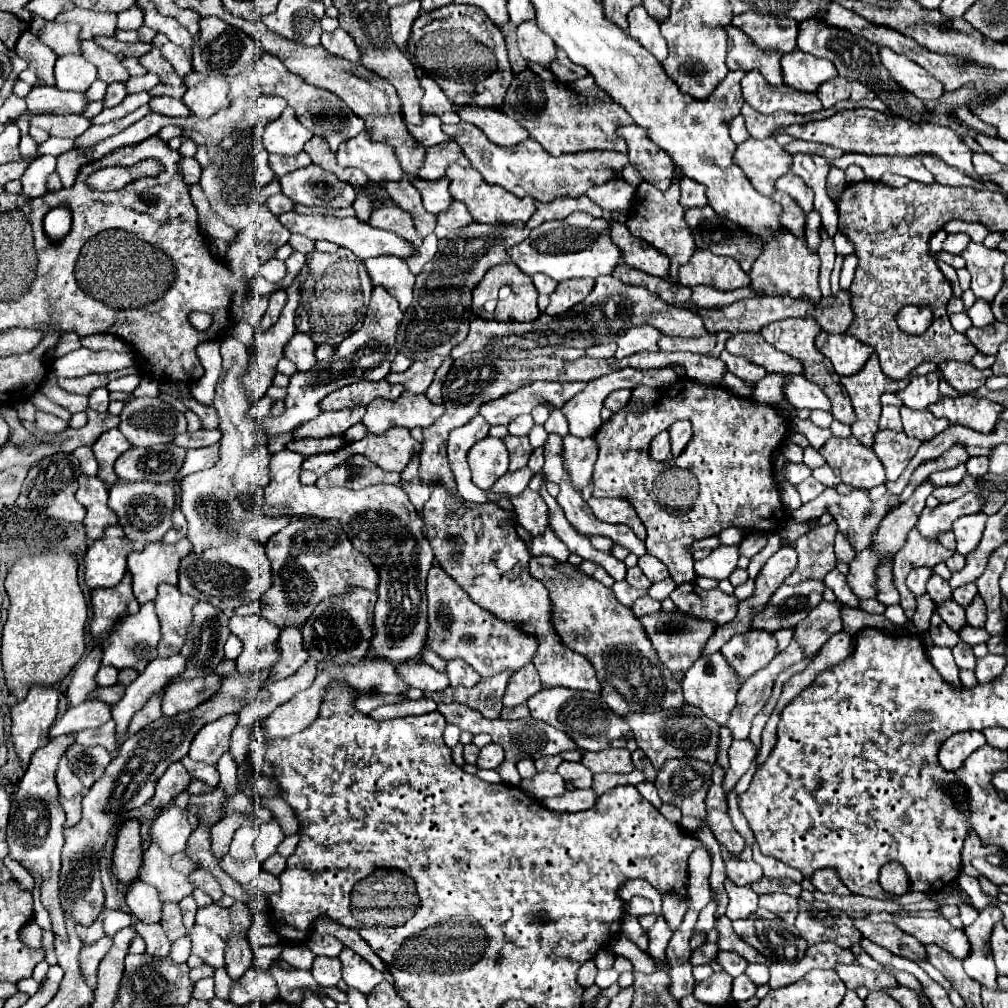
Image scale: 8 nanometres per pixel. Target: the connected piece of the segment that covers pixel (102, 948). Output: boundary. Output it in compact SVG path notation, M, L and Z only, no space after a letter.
M107 936L101 938L97 944L81 948L81 956L79 956L81 972L91 990L95 990L95 986L97 986L97 966L109 948L111 948L111 938L107 938Z

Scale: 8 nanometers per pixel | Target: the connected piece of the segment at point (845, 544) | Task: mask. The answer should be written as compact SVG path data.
M837 532L837 536L835 536L835 554L845 564L851 564L853 558L857 556L857 552L851 548L851 542L847 540L847 536L841 536L841 532Z

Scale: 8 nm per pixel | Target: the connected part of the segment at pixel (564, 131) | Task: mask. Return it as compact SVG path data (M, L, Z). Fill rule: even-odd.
M519 74L513 78L505 102L501 106L503 112L507 112L511 118L515 118L529 134L535 138L545 152L551 156L559 156L563 152L583 152L583 150L619 150L627 154L627 144L621 136L617 136L619 126L633 124L631 116L619 106L619 104L587 104L587 106L561 106L563 100L573 100L575 96L567 98L567 86L553 86L545 80L541 80L537 74ZM517 108L517 110L509 110Z

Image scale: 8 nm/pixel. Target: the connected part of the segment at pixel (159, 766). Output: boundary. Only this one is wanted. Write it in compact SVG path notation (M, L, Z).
M269 670L255 672L255 674L231 674L223 678L221 690L207 702L203 702L199 708L191 712L177 714L173 718L161 716L159 720L147 724L147 728L139 730L137 734L129 736L121 746L117 756L107 766L105 774L89 788L87 796L83 798L83 818L73 828L65 828L65 846L61 854L61 886L59 886L59 898L61 906L67 916L71 916L77 924L89 926L95 922L95 918L103 910L105 894L99 878L99 850L105 846L109 830L119 824L117 818L123 818L127 810L133 810L137 806L143 806L147 800L151 800L155 792L155 780L163 776L169 764L181 760L189 752L189 744L195 738L195 734L211 720L217 720L225 714L237 714L247 702L255 698L267 698L267 684Z

